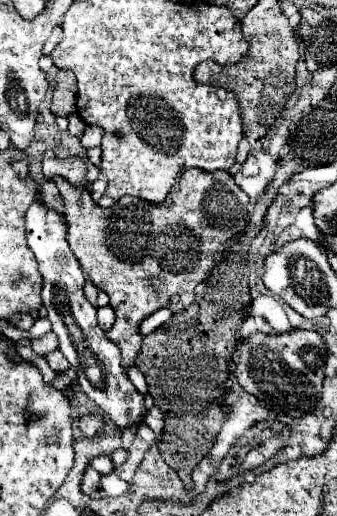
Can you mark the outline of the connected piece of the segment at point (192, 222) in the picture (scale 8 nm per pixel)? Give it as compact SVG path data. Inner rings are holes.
M189 168L187 172L183 172L183 180L177 182L175 188L171 188L163 204L151 204L147 200L123 196L115 206L99 208L99 204L91 198L87 190L77 190L69 186L69 182L65 182L63 178L55 178L55 184L65 204L69 246L77 256L81 268L85 270L87 280L91 280L99 290L107 292L111 300L109 304L115 310L117 320L107 336L121 346L123 368L129 370L131 366L135 366L135 358L141 350L141 322L159 308L165 308L175 294L181 296L185 292L195 292L197 286L207 280L207 274L215 266L215 256L219 254L219 248L223 248L223 244L231 238L243 234L241 226L243 222L247 222L251 210L249 196L235 184L229 172L203 172L197 168Z

